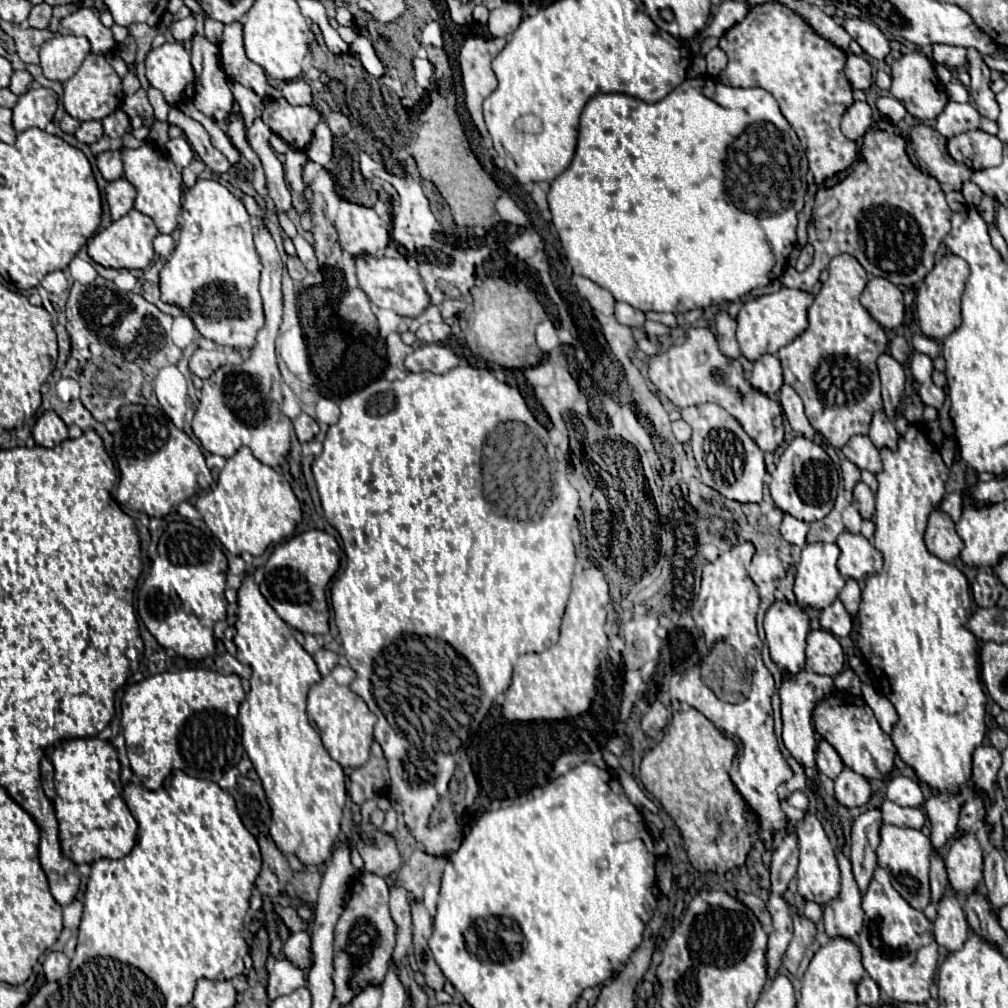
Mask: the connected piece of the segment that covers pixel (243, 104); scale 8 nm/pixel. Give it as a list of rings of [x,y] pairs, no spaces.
[[[230,80],[232,94],[239,103],[241,114],[244,118],[244,125],[249,128],[253,121],[262,115],[265,107],[264,99],[258,96],[253,90],[248,89],[237,82]]]

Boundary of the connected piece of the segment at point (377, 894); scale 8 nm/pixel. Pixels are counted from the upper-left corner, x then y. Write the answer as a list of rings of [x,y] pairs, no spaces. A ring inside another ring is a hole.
[[[363,871],[355,881],[359,881],[351,899],[347,901],[337,925],[335,925],[335,957],[333,957],[333,983],[335,995],[341,1005],[347,1005],[355,993],[359,993],[367,983],[379,985],[389,969],[389,959],[395,949],[397,925],[389,915],[389,887],[383,877]]]

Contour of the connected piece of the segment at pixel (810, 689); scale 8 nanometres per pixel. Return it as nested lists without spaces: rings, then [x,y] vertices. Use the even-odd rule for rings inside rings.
[[[801,671],[797,675],[787,675],[783,679],[783,685],[779,689],[781,695],[781,713],[783,713],[783,743],[787,747],[787,751],[797,759],[797,763],[807,771],[807,769],[817,769],[815,763],[815,729],[811,723],[811,713],[815,709],[815,705],[825,699],[827,695],[831,695],[835,691],[833,679],[827,675],[819,675],[813,673],[807,675],[807,671]]]

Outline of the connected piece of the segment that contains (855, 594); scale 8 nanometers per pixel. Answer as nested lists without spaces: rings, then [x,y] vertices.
[[[847,579],[843,591],[839,593],[839,599],[843,601],[845,609],[851,613],[851,615],[857,615],[859,611],[859,603],[861,603],[861,585],[853,579]]]

